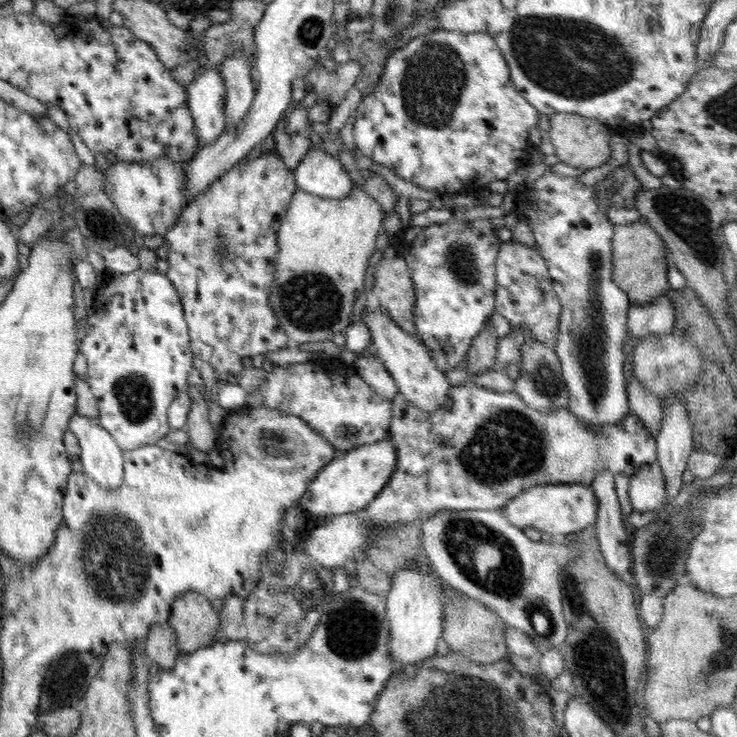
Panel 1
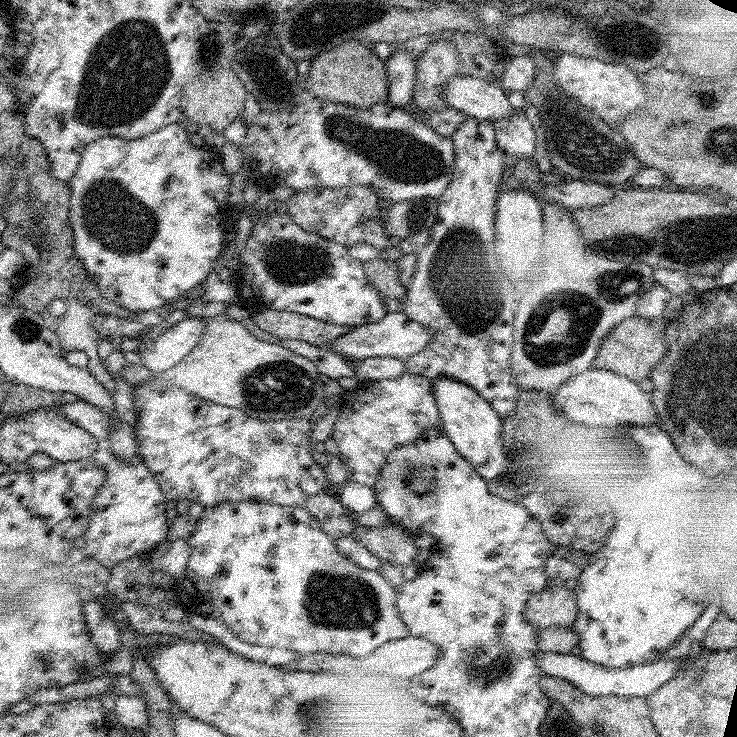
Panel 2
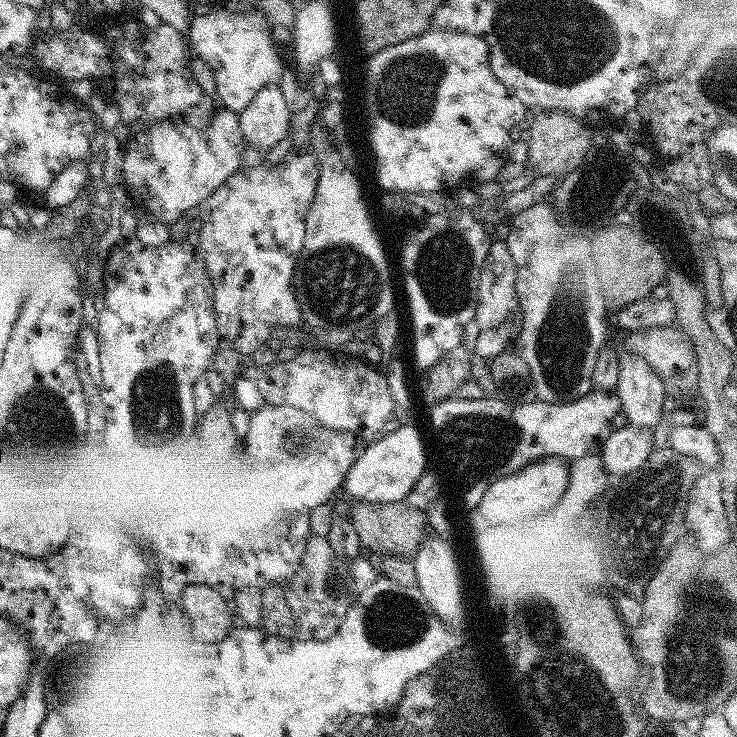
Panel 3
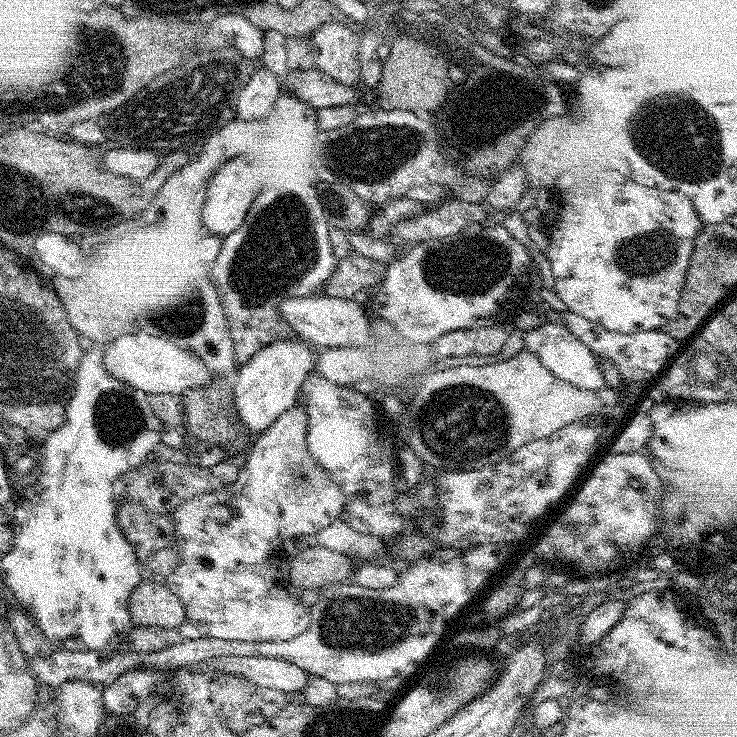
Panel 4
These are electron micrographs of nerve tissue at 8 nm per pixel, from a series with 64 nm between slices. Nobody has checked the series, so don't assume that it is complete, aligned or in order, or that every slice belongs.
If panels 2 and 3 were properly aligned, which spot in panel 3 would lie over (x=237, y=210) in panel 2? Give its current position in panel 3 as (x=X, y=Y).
(x=472, y=197)

